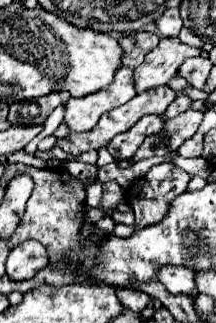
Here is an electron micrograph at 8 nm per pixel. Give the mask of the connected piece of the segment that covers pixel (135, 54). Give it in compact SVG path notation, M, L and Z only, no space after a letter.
M137 31L137 33L131 33L131 35L123 35L117 39L121 49L123 49L123 67L137 67L143 63L143 57L153 49L157 47L159 43L159 37L153 35L153 33L147 33L147 31Z

